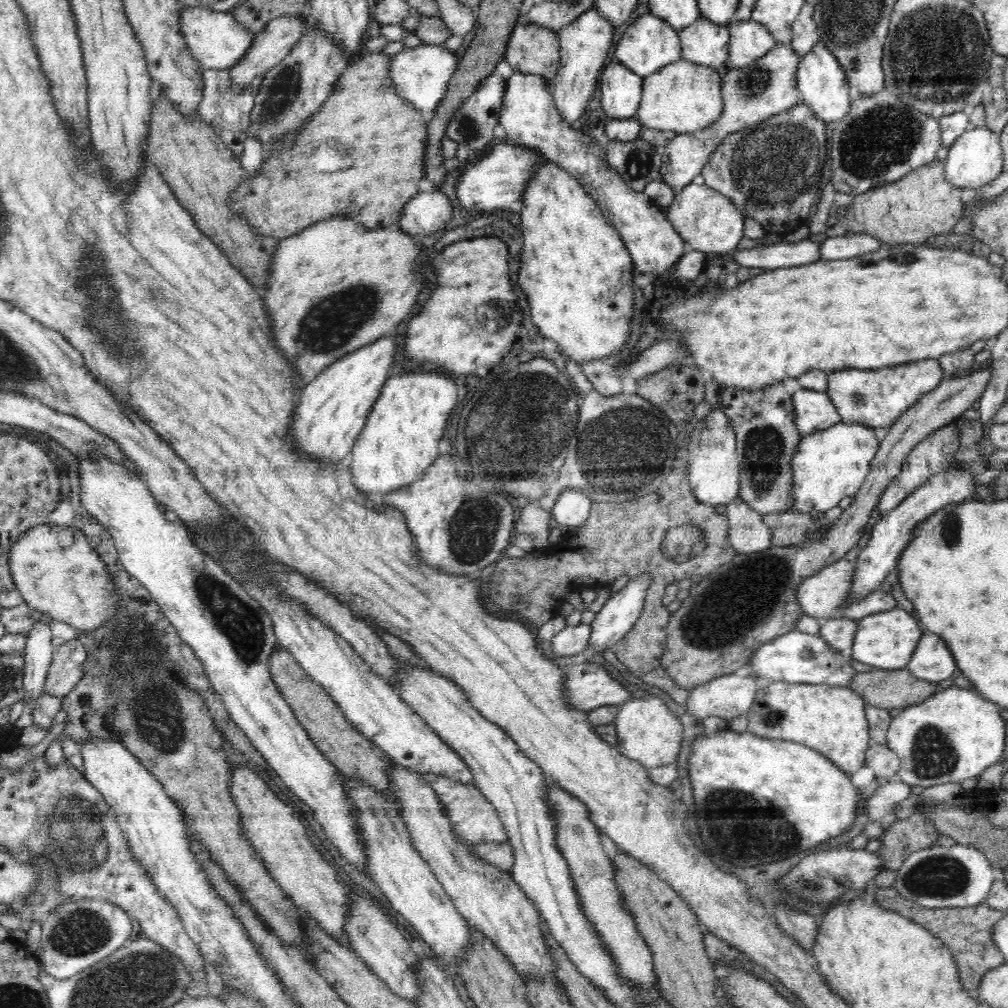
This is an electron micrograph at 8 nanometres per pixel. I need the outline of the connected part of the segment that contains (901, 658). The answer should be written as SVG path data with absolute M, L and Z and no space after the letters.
M898 606L865 616L857 620L857 623L858 630L851 650L853 659L885 671L904 668L914 654L916 645L922 636L922 625L917 616L911 609L904 610Z

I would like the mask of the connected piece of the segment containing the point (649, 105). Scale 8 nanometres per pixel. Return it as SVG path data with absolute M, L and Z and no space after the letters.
M683 58L667 64L658 72L645 77L636 119L644 127L671 130L678 135L699 131L711 125L723 109L723 73L724 69L702 66Z

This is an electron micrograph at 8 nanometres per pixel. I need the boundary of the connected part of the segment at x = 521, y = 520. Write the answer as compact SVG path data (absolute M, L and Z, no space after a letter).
M538 504L518 508L517 518L513 524L514 535L532 535L535 547L541 550L548 545L550 517L553 517L552 511L544 510Z

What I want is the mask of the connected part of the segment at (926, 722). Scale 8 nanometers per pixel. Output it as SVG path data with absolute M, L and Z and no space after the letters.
M946 688L936 692L920 704L902 709L902 712L891 721L887 732L887 745L900 760L900 768L895 779L912 786L930 788L936 784L962 782L966 778L978 777L988 766L1002 761L1006 746L1007 722L1000 716L996 703L984 699L977 692L966 688Z

